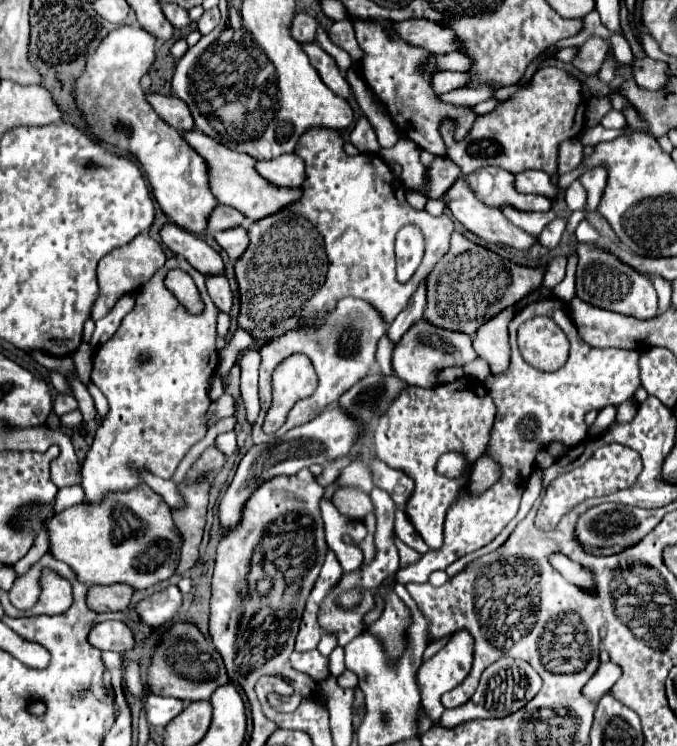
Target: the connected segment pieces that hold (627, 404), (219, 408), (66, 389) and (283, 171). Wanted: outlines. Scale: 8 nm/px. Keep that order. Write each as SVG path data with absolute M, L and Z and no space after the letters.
M628 399L624 403L617 407L617 414L615 421L618 423L624 423L631 421L637 412L637 404L635 400Z
M224 393L220 399L218 399L218 405L214 407L216 409L216 415L218 419L224 419L224 417L230 417L236 413L236 407L234 407L234 397Z
M49 371L49 378L54 386L55 389L57 389L60 393L66 393L66 394L72 394L72 390L67 383L66 378L56 371Z
M294 153L270 161L258 161L258 173L278 187L302 187L306 179L304 161Z

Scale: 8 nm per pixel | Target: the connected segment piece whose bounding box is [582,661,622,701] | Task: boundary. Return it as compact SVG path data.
M612 661L602 663L598 667L598 671L594 673L594 677L586 683L586 687L582 691L588 699L598 701L606 691L612 689L612 685L620 679L620 675L622 675L622 669L616 663L612 663Z

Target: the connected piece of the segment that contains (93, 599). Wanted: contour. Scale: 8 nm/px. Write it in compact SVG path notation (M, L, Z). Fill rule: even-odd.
M114 583L106 587L90 587L88 591L88 607L96 613L108 613L108 611L124 611L128 609L132 601L134 589L124 583Z

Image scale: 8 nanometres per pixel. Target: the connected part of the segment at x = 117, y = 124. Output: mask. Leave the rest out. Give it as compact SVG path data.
M138 23L112 31L100 43L98 51L88 59L86 71L76 83L76 101L86 123L100 141L130 151L144 165L154 199L162 207L164 215L194 235L206 235L208 215L218 205L210 191L206 161L184 141L176 129L154 113L140 87L140 77L156 59L156 41L158 39Z

